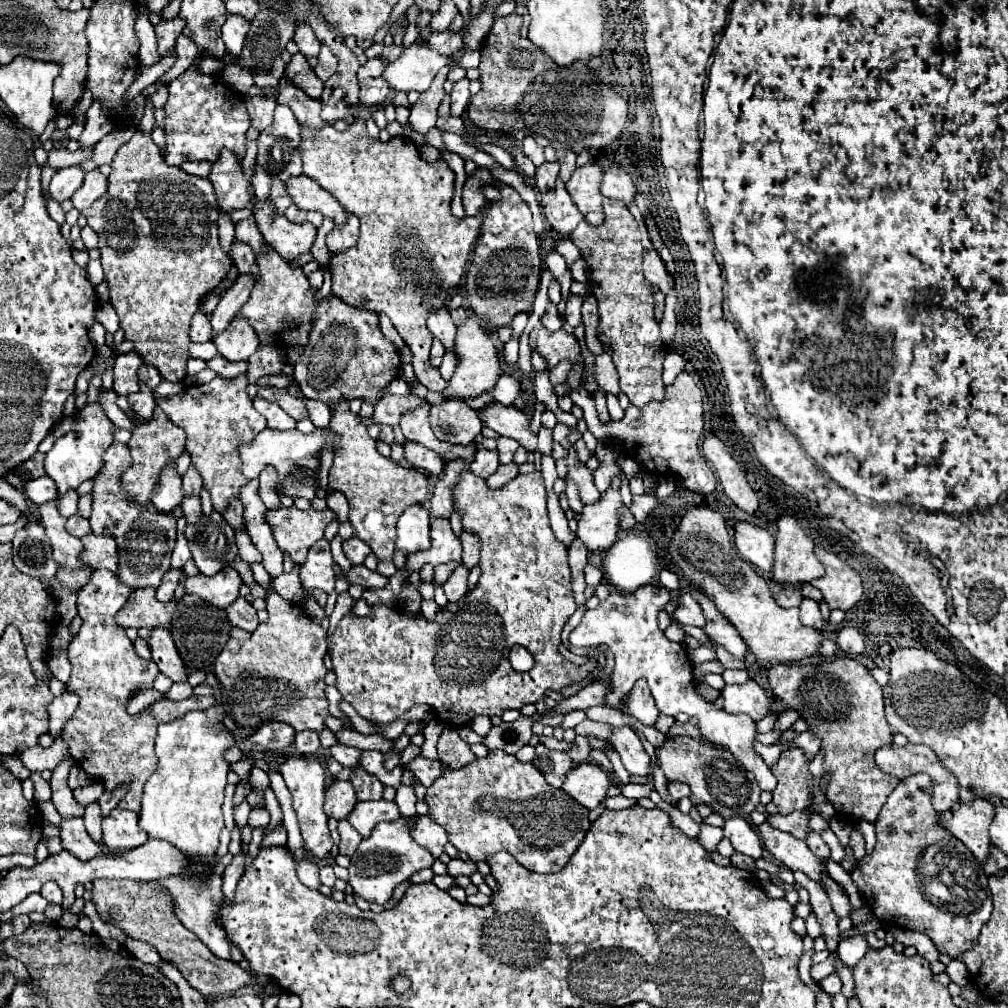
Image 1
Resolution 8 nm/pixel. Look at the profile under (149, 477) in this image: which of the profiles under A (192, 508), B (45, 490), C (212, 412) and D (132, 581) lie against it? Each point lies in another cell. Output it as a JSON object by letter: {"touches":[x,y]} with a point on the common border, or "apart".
{"A":"apart","B":"apart","C":{"touches":[173,423]},"D":{"touches":[122,476]}}

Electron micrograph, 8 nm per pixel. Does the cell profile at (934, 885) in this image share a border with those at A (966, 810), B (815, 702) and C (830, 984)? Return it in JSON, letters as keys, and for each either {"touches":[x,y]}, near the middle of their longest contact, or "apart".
{"A":{"touches":[959,840]},"B":{"touches":[885,801]},"C":"apart"}

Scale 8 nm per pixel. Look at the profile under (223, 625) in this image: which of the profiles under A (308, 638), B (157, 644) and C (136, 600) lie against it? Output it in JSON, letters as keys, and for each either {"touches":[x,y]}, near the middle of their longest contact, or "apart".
{"A":{"touches":[219,653]},"B":{"touches":[177,649]},"C":{"touches":[170,618]}}

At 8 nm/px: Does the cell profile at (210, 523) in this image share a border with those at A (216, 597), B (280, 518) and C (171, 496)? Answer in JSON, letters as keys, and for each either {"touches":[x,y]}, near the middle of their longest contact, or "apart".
{"A":{"touches":[216,572]},"B":"apart","C":"apart"}

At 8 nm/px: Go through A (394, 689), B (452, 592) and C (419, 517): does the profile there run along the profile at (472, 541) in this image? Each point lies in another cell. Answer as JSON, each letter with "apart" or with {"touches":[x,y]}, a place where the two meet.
{"A":{"touches":[479,540]},"B":{"touches":[465,566]},"C":"apart"}

